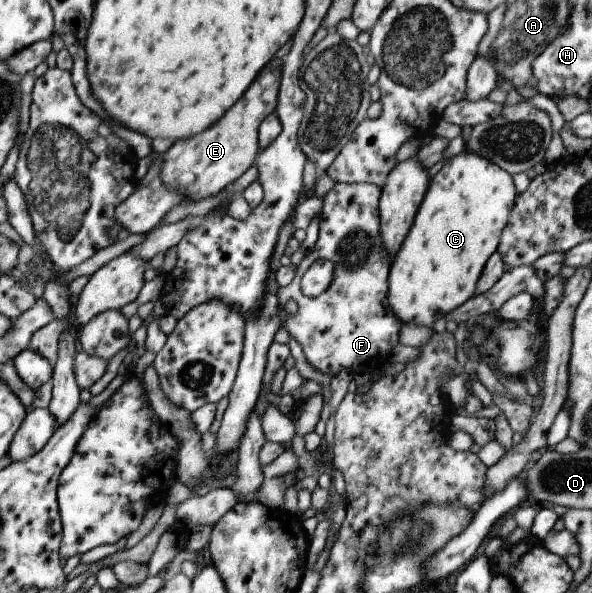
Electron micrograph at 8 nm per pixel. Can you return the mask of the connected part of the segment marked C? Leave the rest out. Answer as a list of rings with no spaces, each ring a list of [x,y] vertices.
[[[461,151],[433,177],[418,205],[403,243],[390,261],[386,298],[401,324],[431,325],[474,295],[474,287],[507,223],[515,187],[511,176],[493,162]]]

